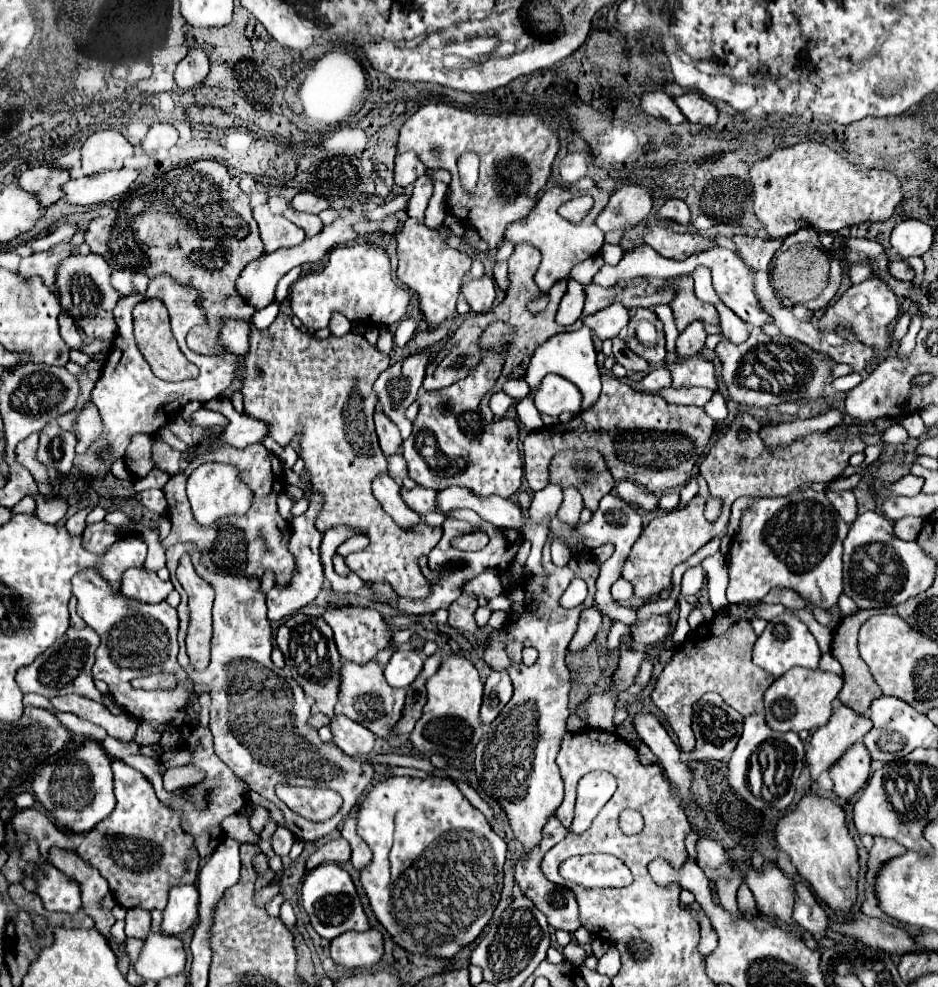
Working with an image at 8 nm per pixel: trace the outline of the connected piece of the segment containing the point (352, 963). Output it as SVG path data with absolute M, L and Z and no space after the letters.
M379 930L349 932L331 940L331 958L343 968L369 970L381 962L383 936Z

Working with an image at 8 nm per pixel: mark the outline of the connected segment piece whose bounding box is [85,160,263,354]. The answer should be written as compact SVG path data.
M199 160L185 168L175 168L165 176L153 180L151 184L127 194L105 218L93 218L87 232L85 242L89 244L93 254L103 256L113 268L131 268L147 272L147 276L157 276L161 272L171 274L177 282L193 284L201 292L199 306L205 310L209 318L209 326L197 326L187 334L187 346L197 354L217 354L221 346L217 346L217 324L223 318L237 318L251 322L255 308L251 308L235 290L237 274L245 268L247 262L261 256L263 246L257 230L257 222L253 220L249 196L237 186L237 180L229 174L229 170L215 160Z

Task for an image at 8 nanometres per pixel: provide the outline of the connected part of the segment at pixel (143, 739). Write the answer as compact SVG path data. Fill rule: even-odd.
M141 722L134 736L135 742L141 746L158 743L160 735L155 732L147 723Z

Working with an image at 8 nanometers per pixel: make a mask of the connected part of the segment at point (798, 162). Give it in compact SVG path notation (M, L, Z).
M817 142L779 148L755 162L751 184L753 210L771 238L783 238L801 228L837 232L865 220L889 220L901 202L897 176L887 170L861 170Z

